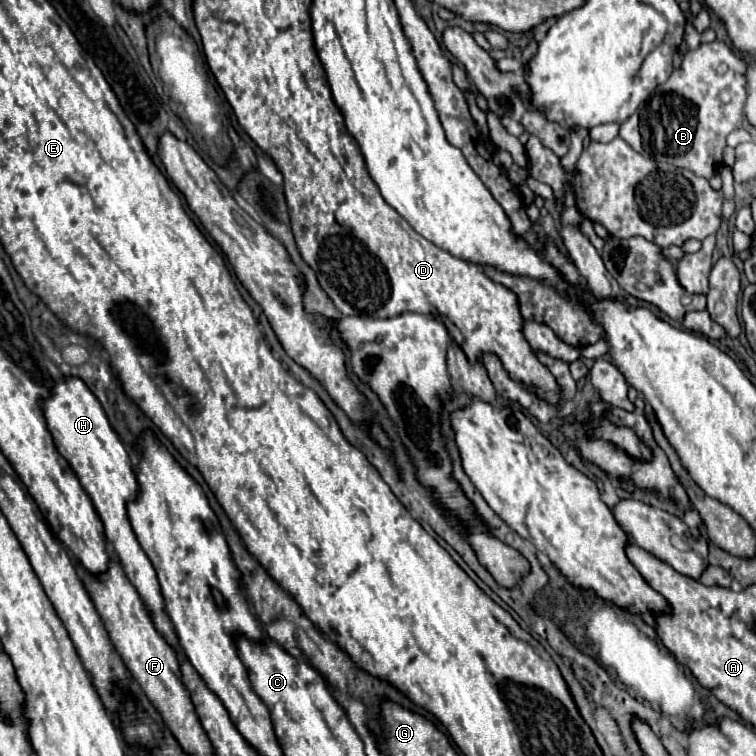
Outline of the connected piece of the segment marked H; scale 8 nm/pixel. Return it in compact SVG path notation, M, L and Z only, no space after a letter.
M67 378L65 382L61 382L53 388L51 398L43 400L41 406L43 406L45 420L47 420L49 432L53 434L53 440L55 440L59 454L71 464L81 486L85 488L85 492L93 500L93 506L103 522L103 528L105 528L105 538L115 548L127 578L137 588L145 606L149 608L153 622L155 622L155 628L165 636L165 640L173 648L179 650L177 636L175 636L171 622L167 620L167 614L163 610L163 596L159 590L155 570L151 566L151 560L147 560L147 554L141 550L139 542L135 540L135 534L131 532L131 524L129 524L127 510L125 510L125 504L129 500L133 500L137 494L135 472L133 472L133 466L129 462L127 450L123 448L117 434L109 426L109 420L99 404L99 400L91 394L91 390L79 378Z

